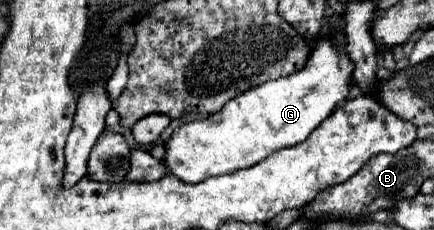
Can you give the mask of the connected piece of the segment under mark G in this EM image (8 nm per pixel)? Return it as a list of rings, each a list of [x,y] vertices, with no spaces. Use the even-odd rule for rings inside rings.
[[[343,18],[331,24],[329,36],[331,40],[321,38],[315,44],[303,70],[251,88],[229,100],[221,112],[177,128],[165,142],[163,164],[167,172],[185,184],[197,184],[211,176],[249,168],[279,148],[303,142],[347,98],[353,80],[353,62],[345,52]]]

